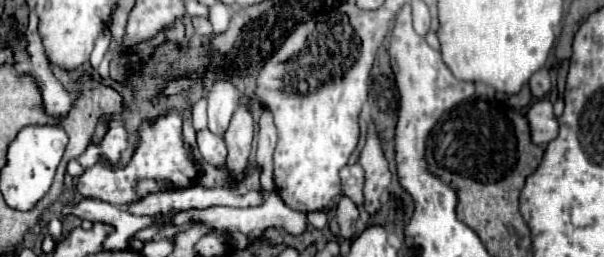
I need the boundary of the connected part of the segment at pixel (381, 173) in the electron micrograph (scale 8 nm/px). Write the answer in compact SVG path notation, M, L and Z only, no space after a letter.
M369 123L367 143L365 143L363 151L361 151L359 163L365 169L365 189L363 189L363 193L365 193L365 207L373 215L381 207L381 193L387 191L387 187L391 183L389 165L387 165L387 161L383 157L381 143L379 143L379 139L375 135L373 123Z

